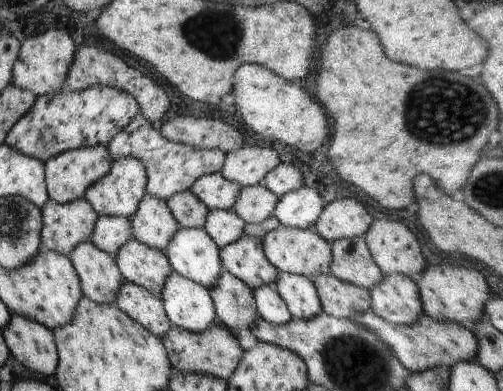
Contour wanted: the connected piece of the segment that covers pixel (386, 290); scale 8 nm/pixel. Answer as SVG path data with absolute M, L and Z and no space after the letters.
M390 274L370 288L370 310L392 324L414 324L423 314L415 281L408 276Z

